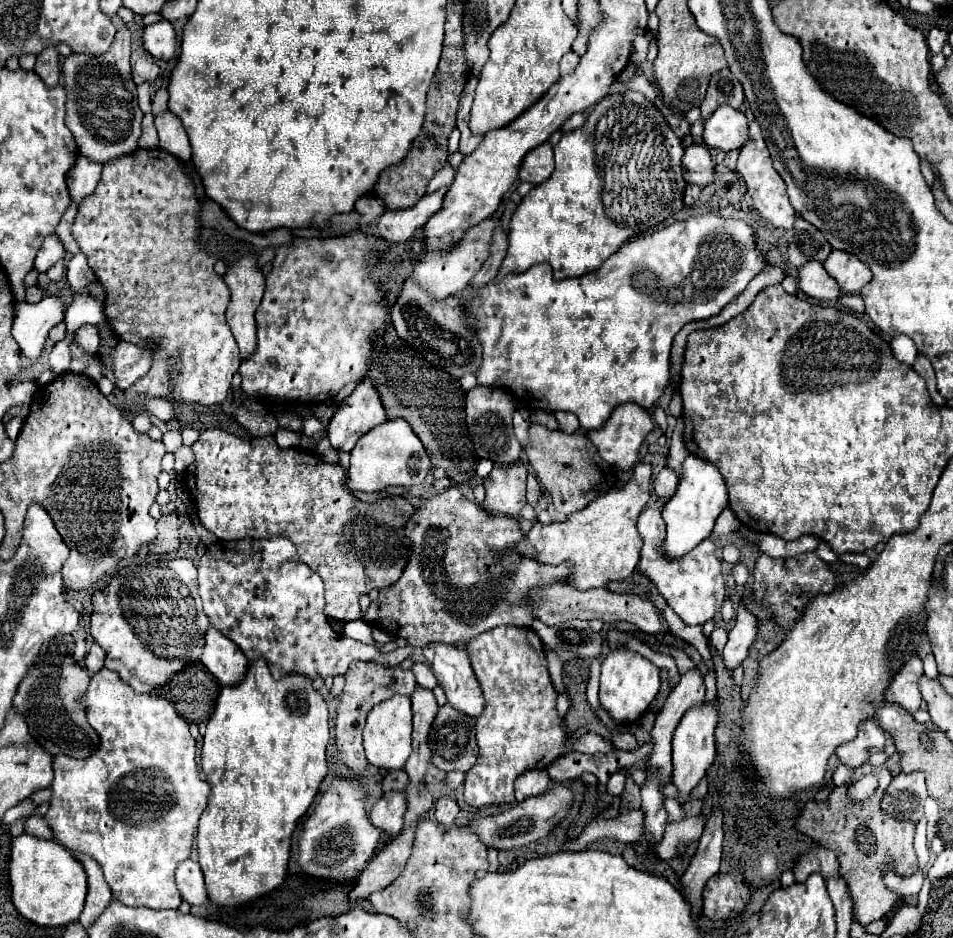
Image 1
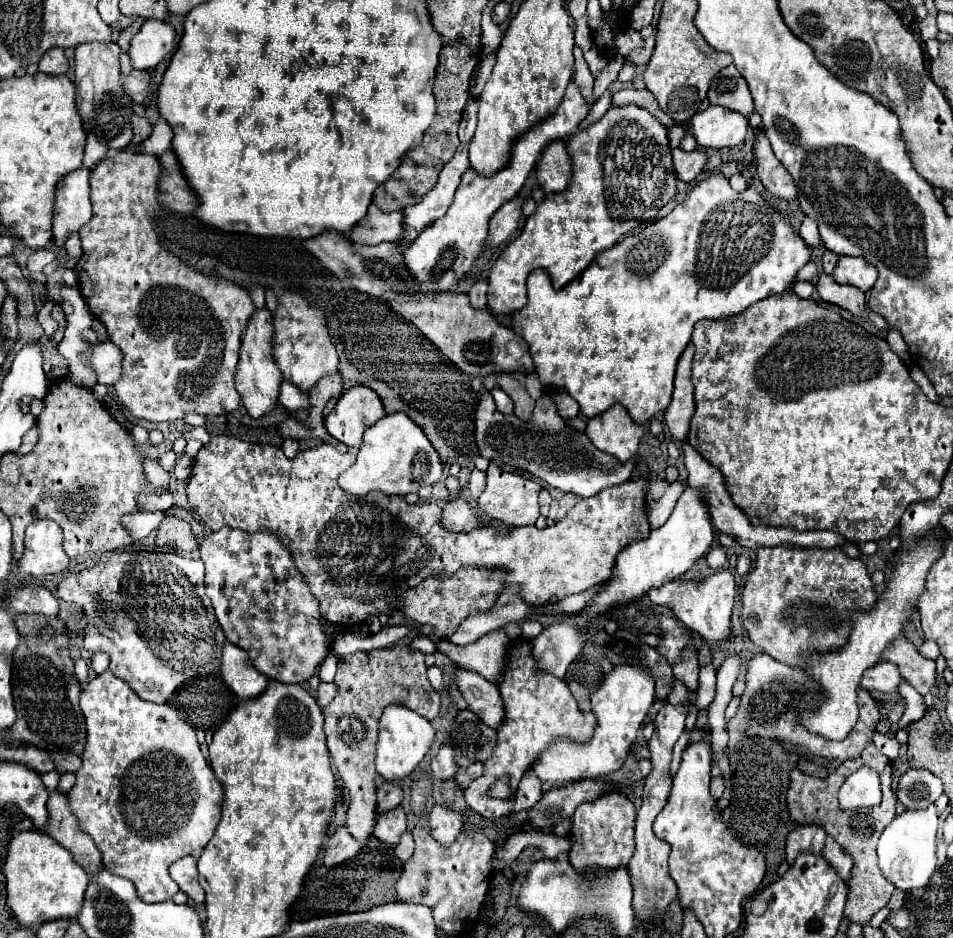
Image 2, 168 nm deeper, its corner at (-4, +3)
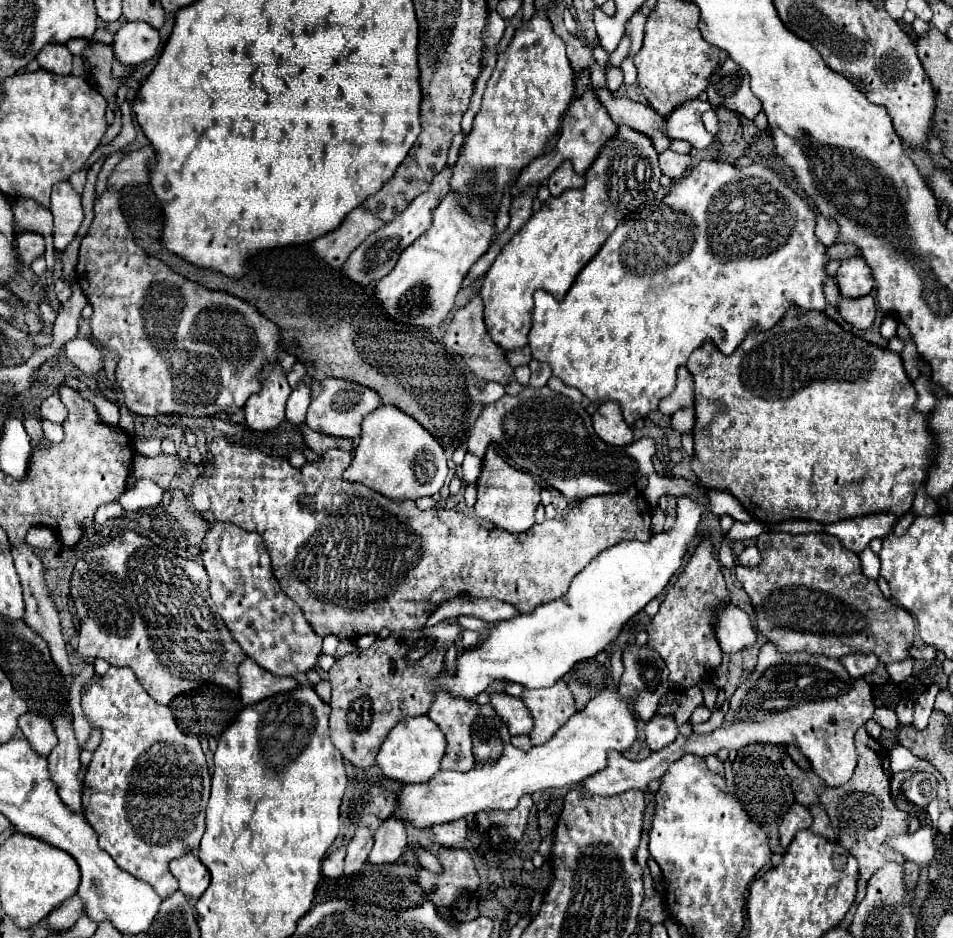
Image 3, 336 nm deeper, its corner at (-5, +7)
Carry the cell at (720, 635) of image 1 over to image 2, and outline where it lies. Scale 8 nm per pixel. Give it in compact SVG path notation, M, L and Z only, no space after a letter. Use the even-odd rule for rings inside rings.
M709 661L701 667L699 673L699 693L697 693L697 707L705 709L715 697L715 665Z

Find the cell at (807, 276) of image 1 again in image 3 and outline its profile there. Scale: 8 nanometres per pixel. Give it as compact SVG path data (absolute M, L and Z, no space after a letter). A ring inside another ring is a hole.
M866 295L866 297L854 299L854 301L842 299L840 301L840 315L842 315L842 319L846 323L850 323L856 329L868 329L868 327L872 327L874 317L876 317L874 297Z

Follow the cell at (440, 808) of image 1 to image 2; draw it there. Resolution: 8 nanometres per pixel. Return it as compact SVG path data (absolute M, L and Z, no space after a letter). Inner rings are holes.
M435 805L429 815L429 827L431 827L431 835L439 843L451 845L463 829L463 819L457 811L449 809L447 805Z

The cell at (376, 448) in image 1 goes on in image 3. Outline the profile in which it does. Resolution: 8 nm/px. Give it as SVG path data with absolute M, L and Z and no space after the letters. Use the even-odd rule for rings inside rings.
M380 405L362 421L360 443L354 449L350 467L344 471L344 481L362 483L380 495L396 501L420 499L436 495L448 475L444 449L436 439L412 417L392 405Z

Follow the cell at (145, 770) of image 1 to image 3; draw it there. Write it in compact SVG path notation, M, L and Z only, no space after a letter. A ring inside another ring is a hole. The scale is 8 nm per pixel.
M110 667L110 671L82 695L82 707L92 725L102 731L102 743L94 751L84 779L84 815L96 829L100 847L116 861L116 865L152 885L152 889L166 899L178 891L178 881L168 871L168 863L186 855L188 849L198 849L206 829L204 809L210 797L210 775L200 741L178 729L172 711L166 705L156 703L128 667Z

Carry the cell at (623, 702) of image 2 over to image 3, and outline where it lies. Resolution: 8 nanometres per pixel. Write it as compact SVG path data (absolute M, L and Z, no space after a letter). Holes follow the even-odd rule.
M606 689L602 693L598 693L594 699L590 699L590 703L578 711L550 741L546 741L544 745L532 747L530 751L520 751L514 745L506 743L504 755L496 761L496 763L484 763L478 765L466 773L460 771L440 771L436 773L436 777L430 783L420 783L420 785L404 785L398 793L396 793L396 809L394 809L394 817L400 821L408 821L418 829L424 827L432 827L432 825L440 825L440 823L448 823L448 821L456 821L462 817L470 817L476 815L480 811L510 811L518 805L520 797L526 793L536 793L540 789L548 789L548 787L572 787L582 783L586 777L598 773L600 769L606 767L606 757L610 751L618 751L624 753L626 749L630 749L630 745L636 739L636 717L632 713L632 705L628 705L630 701L620 699L618 689Z

